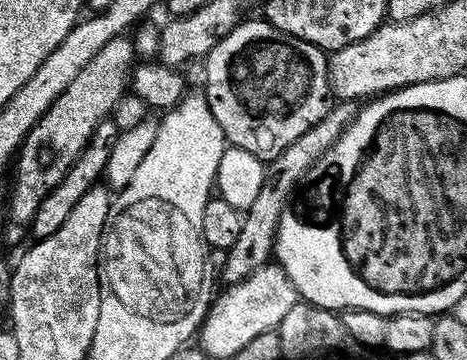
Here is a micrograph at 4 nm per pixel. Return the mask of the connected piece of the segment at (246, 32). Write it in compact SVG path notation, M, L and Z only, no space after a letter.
M265 18L243 19L226 36L212 46L204 58L206 64L206 88L204 95L212 110L212 118L220 122L220 130L226 136L227 145L243 148L263 162L277 158L296 138L300 138L316 122L320 122L331 110L330 66L323 49L312 42L304 42L284 30L276 30Z

